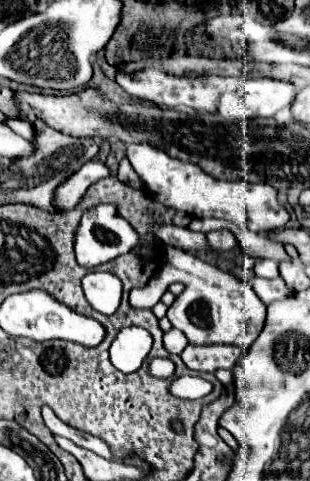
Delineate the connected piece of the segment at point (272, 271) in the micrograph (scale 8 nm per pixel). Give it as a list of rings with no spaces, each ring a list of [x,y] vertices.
[[[261,260],[255,264],[255,274],[261,278],[277,278],[279,276],[279,268],[275,260]]]

